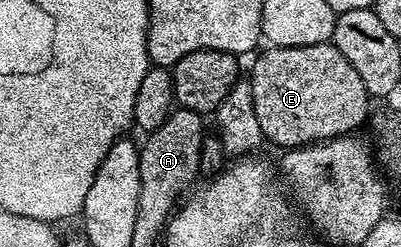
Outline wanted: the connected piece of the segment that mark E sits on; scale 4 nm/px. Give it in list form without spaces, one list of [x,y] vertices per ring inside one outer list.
[[[328,42],[317,46],[288,48],[271,46],[266,50],[268,52],[260,51],[254,57],[255,65],[251,68],[249,79],[253,86],[253,110],[257,110],[257,122],[268,145],[276,144],[279,150],[294,150],[303,148],[306,144],[316,144],[322,140],[332,140],[354,133],[362,124],[364,127],[369,116],[369,97],[365,90],[365,82],[361,82],[357,70],[349,66],[345,54],[341,54],[341,50],[337,50],[334,44]]]

